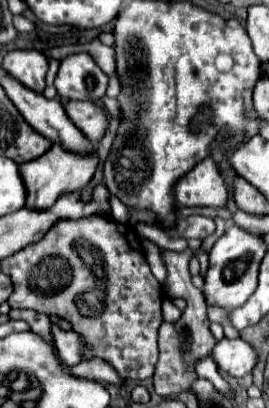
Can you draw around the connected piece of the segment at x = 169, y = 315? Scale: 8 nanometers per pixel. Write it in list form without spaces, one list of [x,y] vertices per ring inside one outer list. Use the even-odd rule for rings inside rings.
[[[165,299],[163,301],[163,319],[169,323],[175,323],[179,317],[181,317],[181,311],[169,299]]]

